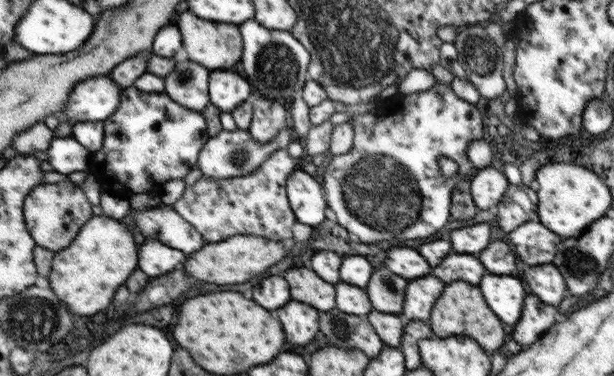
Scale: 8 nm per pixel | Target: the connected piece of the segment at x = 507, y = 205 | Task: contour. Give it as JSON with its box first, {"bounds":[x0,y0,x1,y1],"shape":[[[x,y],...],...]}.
{"bounds":[495,184,537,233],"shape":[[[509,184],[506,194],[495,207],[496,217],[499,219],[499,225],[505,233],[511,233],[513,229],[517,229],[523,221],[537,221],[537,207],[533,207],[531,211],[521,207],[515,199],[519,195],[527,195],[527,199],[531,199],[533,203],[537,201],[537,193],[525,185]]]}

